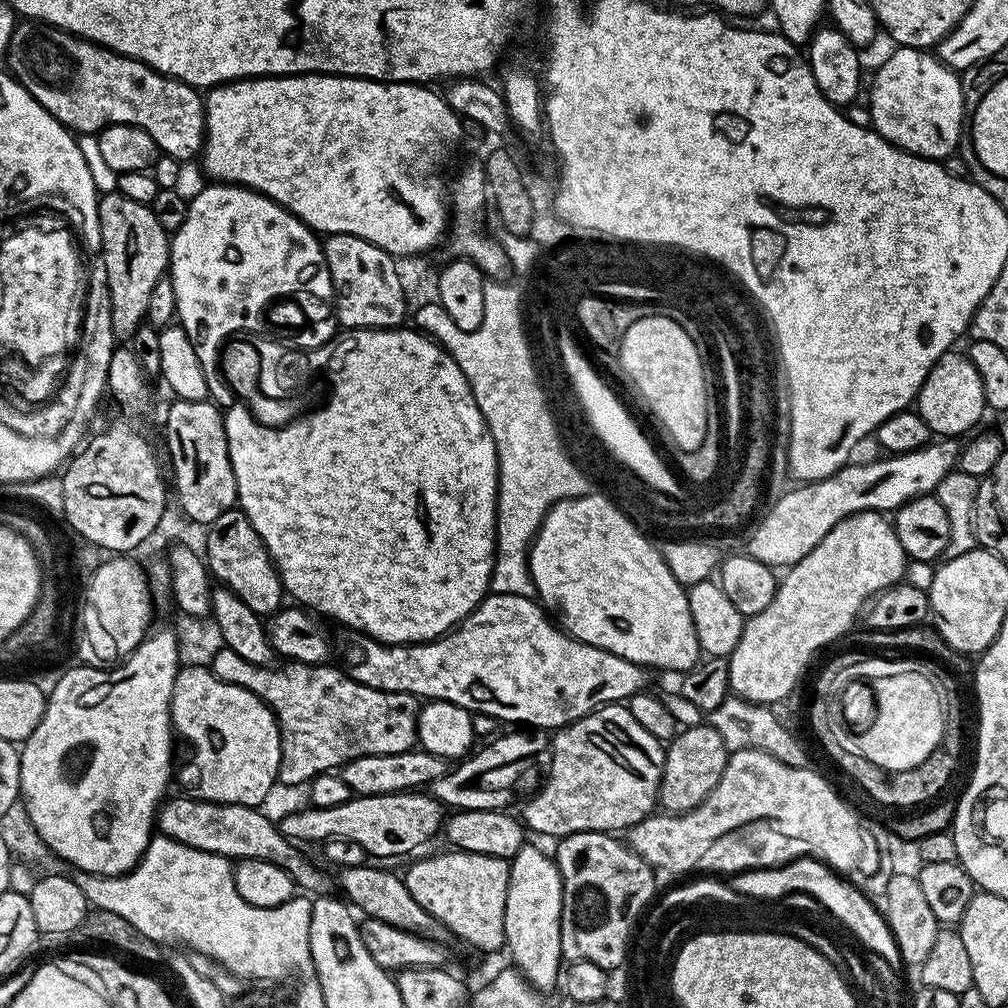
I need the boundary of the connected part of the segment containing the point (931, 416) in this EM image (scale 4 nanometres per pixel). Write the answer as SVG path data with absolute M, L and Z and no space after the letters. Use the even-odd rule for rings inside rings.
M953 350L938 358L938 362L922 382L914 408L937 437L960 438L963 432L970 431L983 418L986 405L982 378L978 378L978 370L974 370L974 362L970 362L968 355L963 351Z

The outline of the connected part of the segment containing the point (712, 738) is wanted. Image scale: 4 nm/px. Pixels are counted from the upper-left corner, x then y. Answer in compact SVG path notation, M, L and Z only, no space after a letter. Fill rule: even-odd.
M705 722L677 731L664 753L664 773L660 779L658 804L665 813L679 814L694 810L718 786L729 751L718 730ZM664 807L664 808L663 808Z

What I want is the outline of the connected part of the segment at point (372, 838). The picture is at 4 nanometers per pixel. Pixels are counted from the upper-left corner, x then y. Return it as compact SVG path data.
M424 790L391 792L377 796L357 796L342 802L342 806L314 808L305 806L301 812L288 812L278 820L278 827L286 839L304 844L326 840L358 842L369 857L408 856L420 848L432 835L441 831L446 820L446 808Z

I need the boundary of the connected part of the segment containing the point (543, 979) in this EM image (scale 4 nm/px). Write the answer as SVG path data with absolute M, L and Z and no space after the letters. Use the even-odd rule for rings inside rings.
M532 842L525 843L522 850L513 856L508 866L508 889L506 890L506 918L504 919L504 942L506 952L512 955L511 963L537 990L557 987L562 976L560 955L560 919L562 918L562 878L555 859L548 856Z

